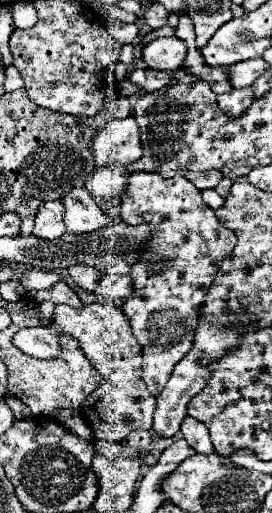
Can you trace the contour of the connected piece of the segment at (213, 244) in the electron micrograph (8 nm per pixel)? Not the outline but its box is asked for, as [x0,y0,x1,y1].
[120,173,236,395]

